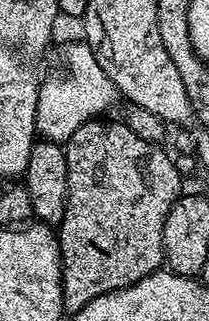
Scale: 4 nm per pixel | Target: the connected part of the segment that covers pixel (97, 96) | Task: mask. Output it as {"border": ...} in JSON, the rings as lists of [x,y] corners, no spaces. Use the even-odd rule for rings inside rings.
{"border":[[[85,42],[66,44],[62,48],[62,68],[56,69],[55,72],[47,71],[42,81],[42,89],[38,91],[36,133],[43,140],[68,141],[72,138],[72,134],[76,134],[76,130],[80,130],[80,126],[84,126],[89,120],[109,113],[106,111],[113,106],[114,99],[119,99],[119,96],[120,93],[115,88],[112,78],[108,78],[108,74],[104,74],[96,54],[89,44]]]}

